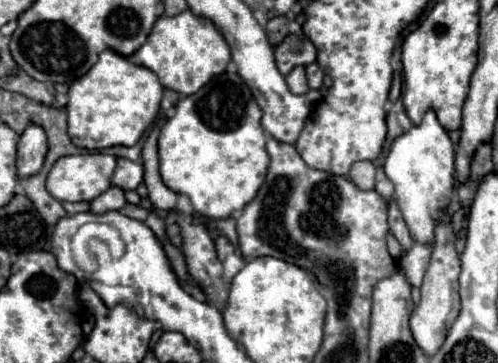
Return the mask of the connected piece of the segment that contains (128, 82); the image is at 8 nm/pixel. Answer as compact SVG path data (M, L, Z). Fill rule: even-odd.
M102 51L98 63L68 91L68 135L76 147L82 149L106 149L114 145L132 147L154 121L160 111L164 87L158 77L140 65L134 65L128 57L116 51Z

